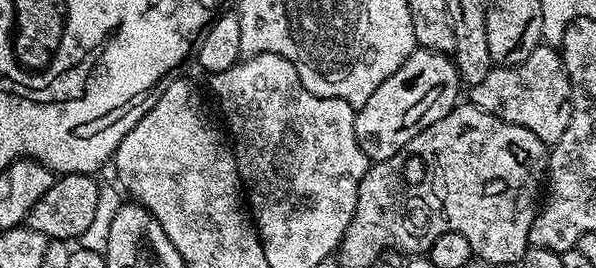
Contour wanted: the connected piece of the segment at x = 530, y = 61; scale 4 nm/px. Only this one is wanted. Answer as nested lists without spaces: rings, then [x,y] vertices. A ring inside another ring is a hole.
[[[547,43],[530,51],[527,59],[522,59],[522,63],[495,66],[490,75],[482,79],[482,83],[471,86],[470,93],[471,104],[506,123],[514,123],[518,127],[526,127],[526,131],[534,131],[534,135],[538,135],[538,139],[542,139],[549,147],[562,138],[570,124],[570,79],[566,75],[563,56]]]

